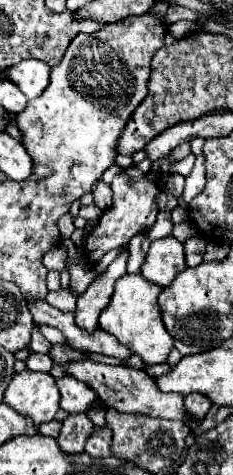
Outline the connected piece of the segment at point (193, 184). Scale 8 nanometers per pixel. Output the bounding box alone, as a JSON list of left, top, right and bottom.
[179,156,205,208]

